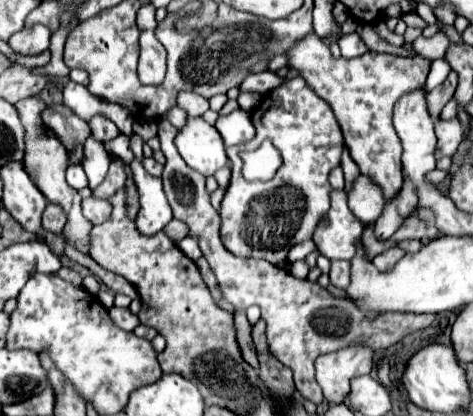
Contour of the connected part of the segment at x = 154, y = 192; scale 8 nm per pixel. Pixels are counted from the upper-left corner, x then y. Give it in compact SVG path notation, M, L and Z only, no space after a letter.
M132 133L130 147L134 151L134 161L130 163L130 169L140 195L140 211L134 221L136 221L136 229L142 235L154 235L170 223L172 209L164 195L162 179L146 173L146 169L142 167L142 145L144 145L142 137Z

